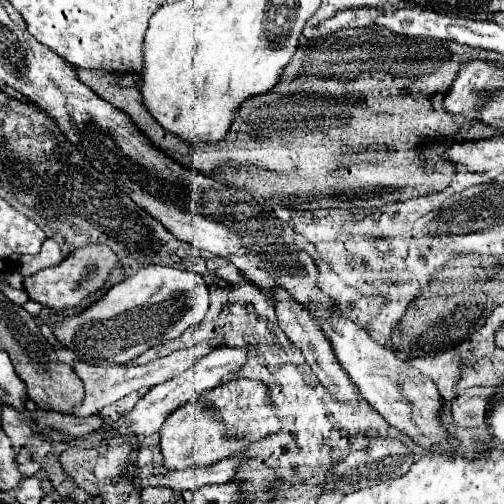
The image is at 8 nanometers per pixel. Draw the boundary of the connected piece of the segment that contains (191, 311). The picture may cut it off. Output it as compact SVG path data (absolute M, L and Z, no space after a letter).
M147 266L135 276L107 290L107 294L87 310L53 324L53 332L67 350L77 354L77 360L89 364L93 362L95 366L127 364L145 350L173 340L181 336L189 326L199 324L207 308L209 290L201 274L167 266Z

